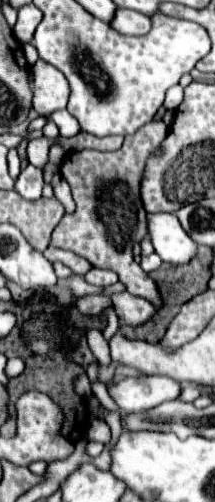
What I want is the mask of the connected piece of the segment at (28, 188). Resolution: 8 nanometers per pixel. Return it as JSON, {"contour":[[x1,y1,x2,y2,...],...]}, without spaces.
{"contour":[[28,164,18,180,16,180,16,190,18,194,22,194,26,200,34,200,42,196,42,186,44,186,44,178,42,178,42,168,36,168,32,164]]}

